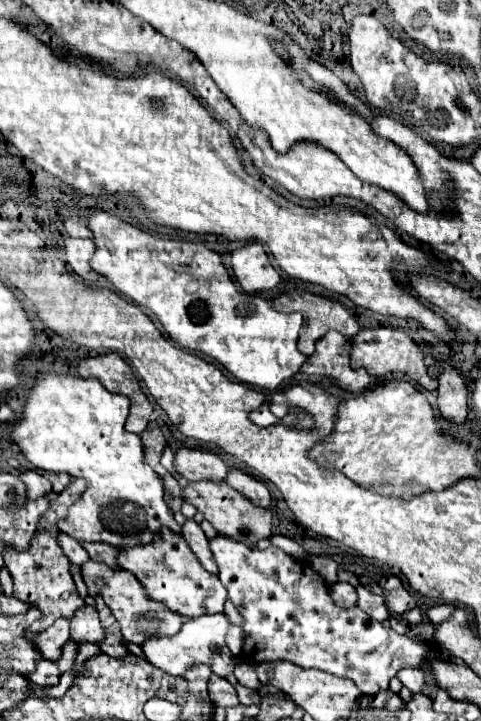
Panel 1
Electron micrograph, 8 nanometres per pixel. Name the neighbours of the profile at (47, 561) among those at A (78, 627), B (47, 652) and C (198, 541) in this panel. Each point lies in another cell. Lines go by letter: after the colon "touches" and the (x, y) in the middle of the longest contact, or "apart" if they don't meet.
A: touches (77, 610)
B: touches (52, 623)
C: apart

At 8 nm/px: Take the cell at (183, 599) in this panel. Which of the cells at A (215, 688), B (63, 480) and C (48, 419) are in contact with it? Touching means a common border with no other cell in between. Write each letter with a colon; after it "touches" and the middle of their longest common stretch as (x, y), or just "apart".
A: apart
B: apart
C: touches (153, 537)

